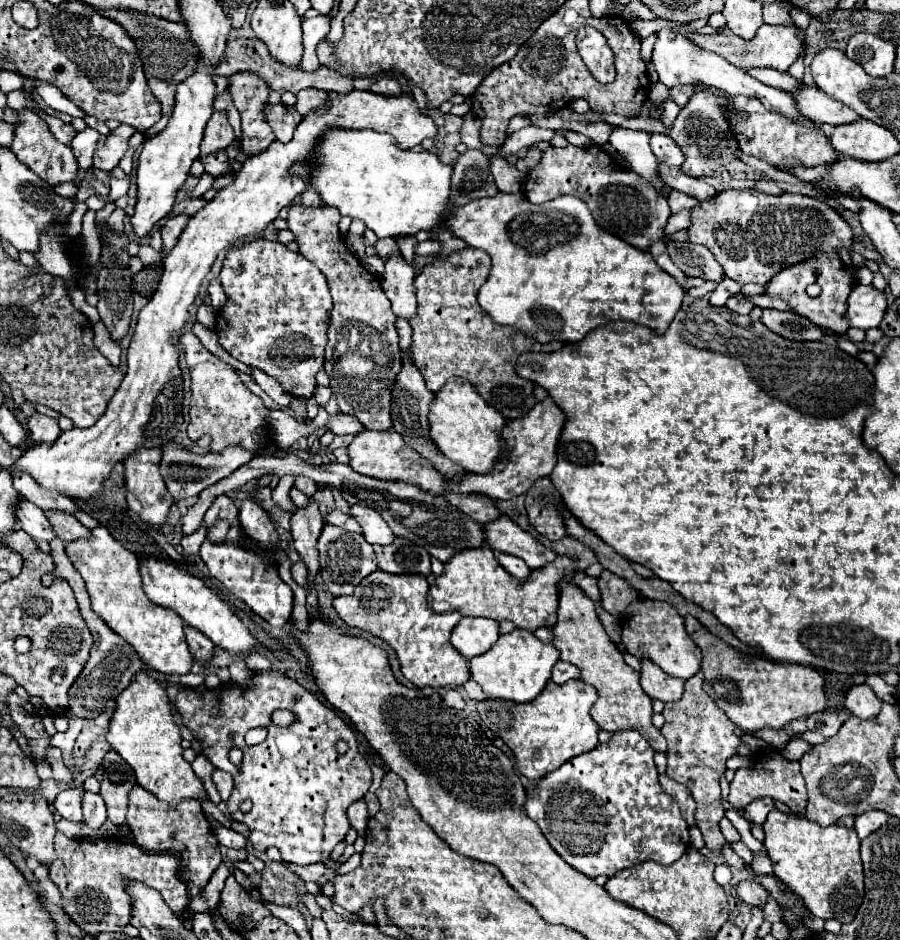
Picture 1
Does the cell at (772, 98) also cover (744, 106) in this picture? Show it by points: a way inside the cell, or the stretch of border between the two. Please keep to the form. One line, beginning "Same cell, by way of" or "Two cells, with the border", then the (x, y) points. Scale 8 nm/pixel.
Two cells, with the border (722, 90), (727, 94), (757, 97), (766, 106), (767, 110), (782, 113), (783, 116), (791, 117), (791, 119)

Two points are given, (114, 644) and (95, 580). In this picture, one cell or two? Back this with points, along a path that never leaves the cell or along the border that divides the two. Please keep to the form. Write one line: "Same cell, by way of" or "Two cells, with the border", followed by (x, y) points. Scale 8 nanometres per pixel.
Two cells, with the border (66, 554), (84, 580), (86, 591), (90, 596), (92, 611), (112, 631), (115, 631), (122, 639), (125, 639), (134, 647), (143, 661), (144, 667)

